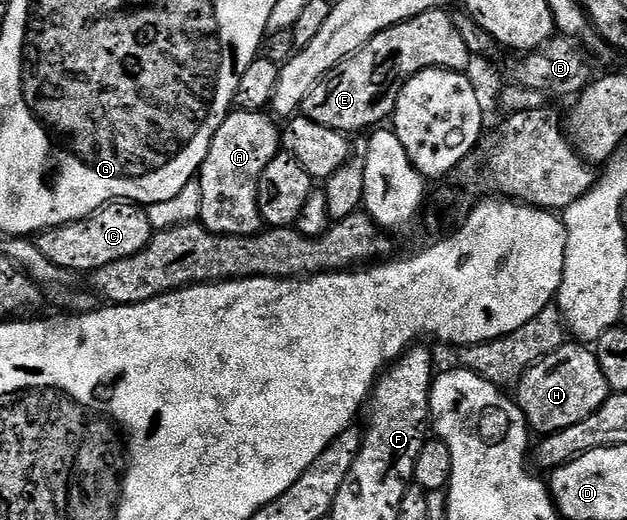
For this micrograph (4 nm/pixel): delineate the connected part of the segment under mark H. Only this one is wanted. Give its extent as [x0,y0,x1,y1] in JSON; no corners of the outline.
[517,343,609,435]

